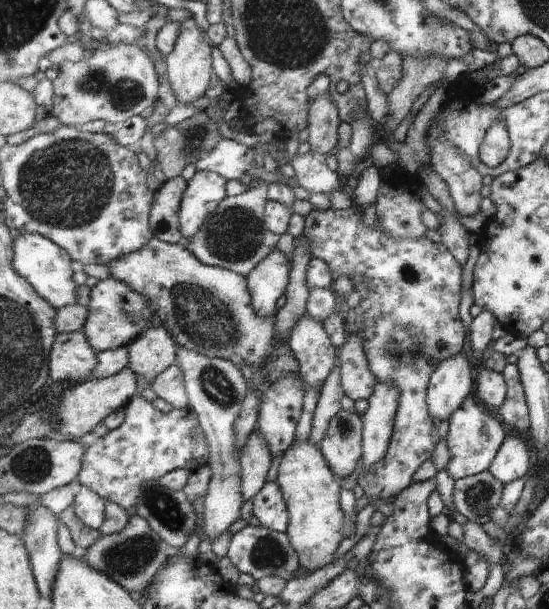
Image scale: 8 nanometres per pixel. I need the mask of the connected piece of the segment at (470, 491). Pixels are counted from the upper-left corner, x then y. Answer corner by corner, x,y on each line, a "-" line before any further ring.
484,472
471,478
464,478
455,482
454,503
461,514
469,521
478,522
480,525
493,521
495,511
503,500
505,483
500,481
492,472

